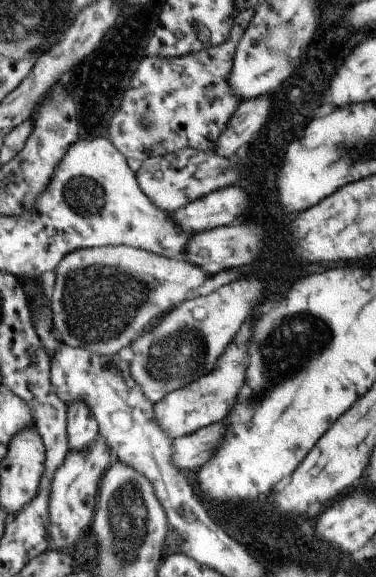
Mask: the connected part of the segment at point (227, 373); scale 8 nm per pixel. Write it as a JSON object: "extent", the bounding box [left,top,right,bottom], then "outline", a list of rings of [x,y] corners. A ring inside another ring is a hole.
{"extent":[154,341,249,439],"outline":[[[235,341],[229,343],[209,373],[181,389],[169,392],[161,401],[154,403],[157,423],[171,439],[195,433],[202,427],[224,420],[231,413],[235,397],[243,385],[243,371],[245,371],[243,357],[247,355],[245,345],[249,343],[236,343]]]}

